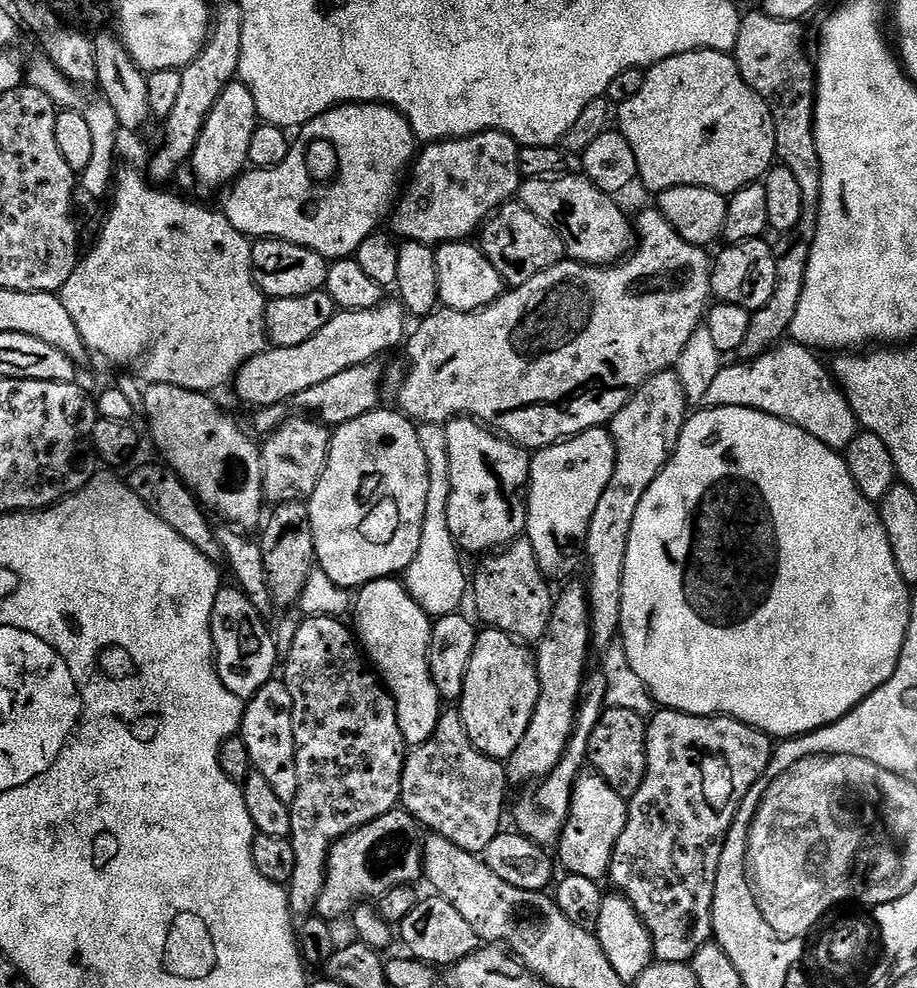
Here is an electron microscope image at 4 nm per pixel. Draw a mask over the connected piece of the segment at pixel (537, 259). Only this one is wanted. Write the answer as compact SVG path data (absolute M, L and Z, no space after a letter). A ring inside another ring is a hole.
M519 202L503 204L484 221L478 233L478 247L486 258L490 258L494 270L498 270L508 286L530 282L530 278L553 268L566 256L564 243L555 228L542 222L542 218L526 210Z

